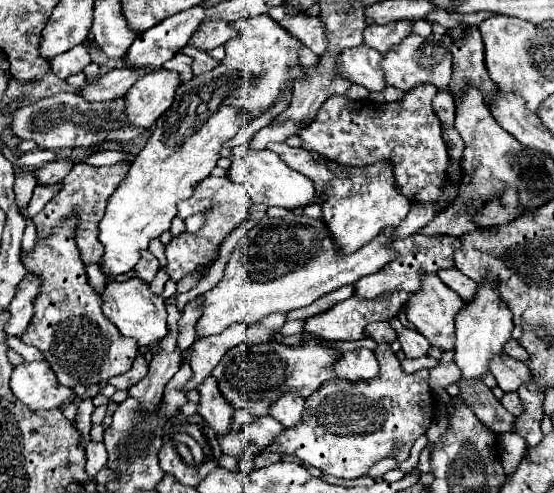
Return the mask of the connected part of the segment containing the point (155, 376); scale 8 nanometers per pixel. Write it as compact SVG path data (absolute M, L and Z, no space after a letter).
M175 295L171 297L167 311L169 311L169 317L167 317L169 319L167 321L169 323L169 335L159 343L161 351L149 363L149 373L135 387L129 389L129 397L137 399L141 403L139 409L147 411L147 413L155 413L159 409L161 399L163 399L163 389L165 389L167 381L179 369L179 361L181 361L181 353L175 351L175 335L179 333L177 331L177 319L181 319L179 309L175 307Z

